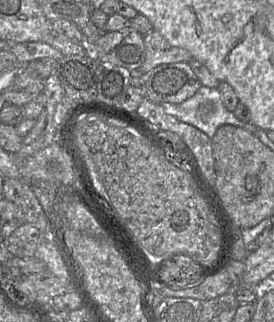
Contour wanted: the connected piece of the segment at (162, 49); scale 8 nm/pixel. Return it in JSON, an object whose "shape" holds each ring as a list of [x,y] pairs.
{"shape":[[[155,30],[144,35],[143,39],[145,45],[145,60],[139,69],[144,74],[147,74],[161,64],[175,62],[191,63],[193,60],[187,50],[171,45]]]}

